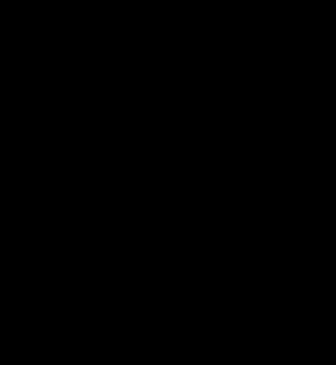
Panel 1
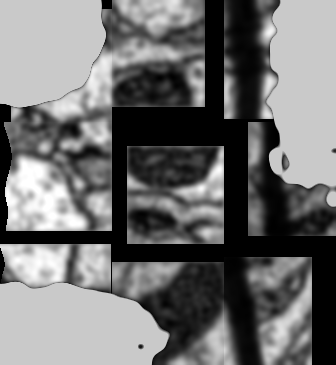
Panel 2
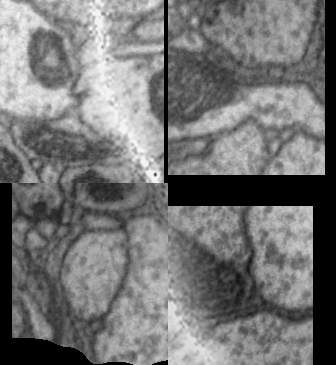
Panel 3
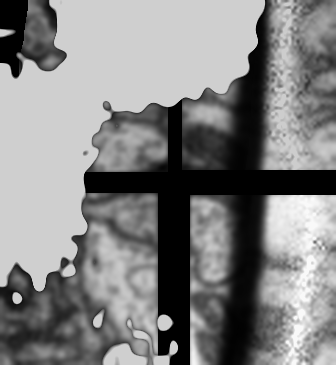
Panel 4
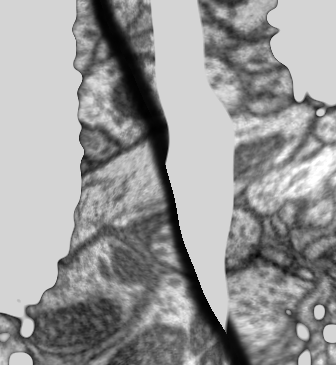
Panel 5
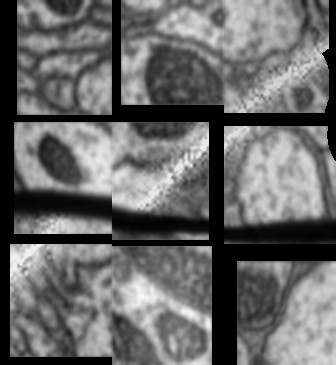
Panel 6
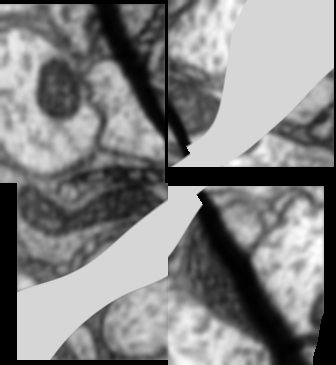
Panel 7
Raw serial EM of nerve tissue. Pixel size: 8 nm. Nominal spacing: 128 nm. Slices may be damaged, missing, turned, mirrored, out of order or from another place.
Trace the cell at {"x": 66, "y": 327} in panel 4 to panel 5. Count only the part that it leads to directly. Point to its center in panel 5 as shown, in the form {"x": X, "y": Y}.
{"x": 335, "y": 356}

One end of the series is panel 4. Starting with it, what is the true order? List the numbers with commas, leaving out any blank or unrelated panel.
4, 5, 6, 2, 7, 3

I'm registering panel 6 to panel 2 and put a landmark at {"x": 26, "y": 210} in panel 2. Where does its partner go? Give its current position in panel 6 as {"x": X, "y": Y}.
{"x": 285, "y": 204}

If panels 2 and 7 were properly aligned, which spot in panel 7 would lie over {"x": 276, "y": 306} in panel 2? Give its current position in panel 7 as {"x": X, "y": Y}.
{"x": 31, "y": 270}

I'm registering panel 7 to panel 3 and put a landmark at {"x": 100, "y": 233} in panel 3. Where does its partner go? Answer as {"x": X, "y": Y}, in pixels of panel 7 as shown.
{"x": 150, "y": 293}

